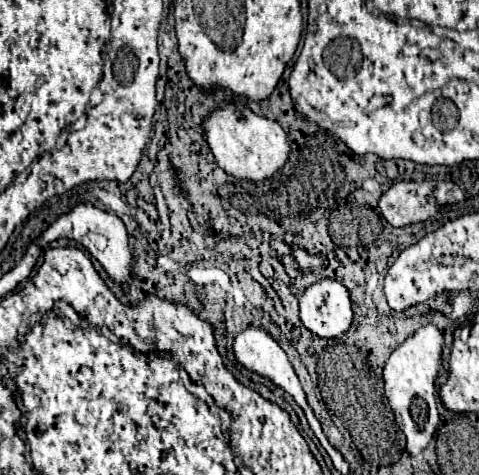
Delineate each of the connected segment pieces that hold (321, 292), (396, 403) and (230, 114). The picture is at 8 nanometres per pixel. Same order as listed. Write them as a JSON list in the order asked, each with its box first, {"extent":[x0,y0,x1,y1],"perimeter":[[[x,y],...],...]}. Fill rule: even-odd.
[{"extent":[300,277,352,337],"perimeter":[[[330,277],[308,285],[300,297],[300,321],[318,337],[338,337],[352,323],[352,303],[348,289]]]},{"extent":[384,325,444,455],"perimeter":[[[422,325],[414,331],[404,343],[400,343],[384,365],[384,389],[390,401],[390,407],[396,415],[396,423],[404,431],[408,443],[406,449],[410,455],[418,455],[432,441],[432,435],[440,422],[438,405],[436,405],[436,377],[440,369],[444,337],[432,325]]]},{"extent":[202,105,290,181],"perimeter":[[[224,105],[218,109],[212,109],[208,117],[202,121],[206,143],[216,157],[216,163],[230,175],[238,179],[250,179],[250,181],[264,181],[272,177],[288,159],[290,145],[284,129],[280,123],[270,121],[266,117],[258,117],[252,113],[252,109],[244,107],[244,115],[238,115],[234,107]]]}]

